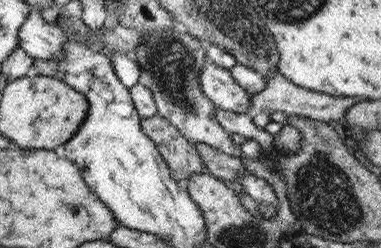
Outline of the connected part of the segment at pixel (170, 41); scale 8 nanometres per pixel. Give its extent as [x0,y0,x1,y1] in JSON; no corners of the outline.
[128,28,240,158]

